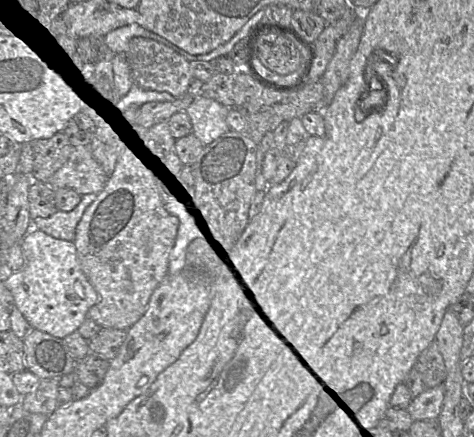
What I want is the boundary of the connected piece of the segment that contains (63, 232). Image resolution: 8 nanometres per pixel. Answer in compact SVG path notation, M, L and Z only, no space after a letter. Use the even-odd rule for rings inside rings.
M97 194L82 195L80 203L69 212L56 211L47 218L34 219L38 230L61 240L74 241L76 227L85 210L95 201Z

